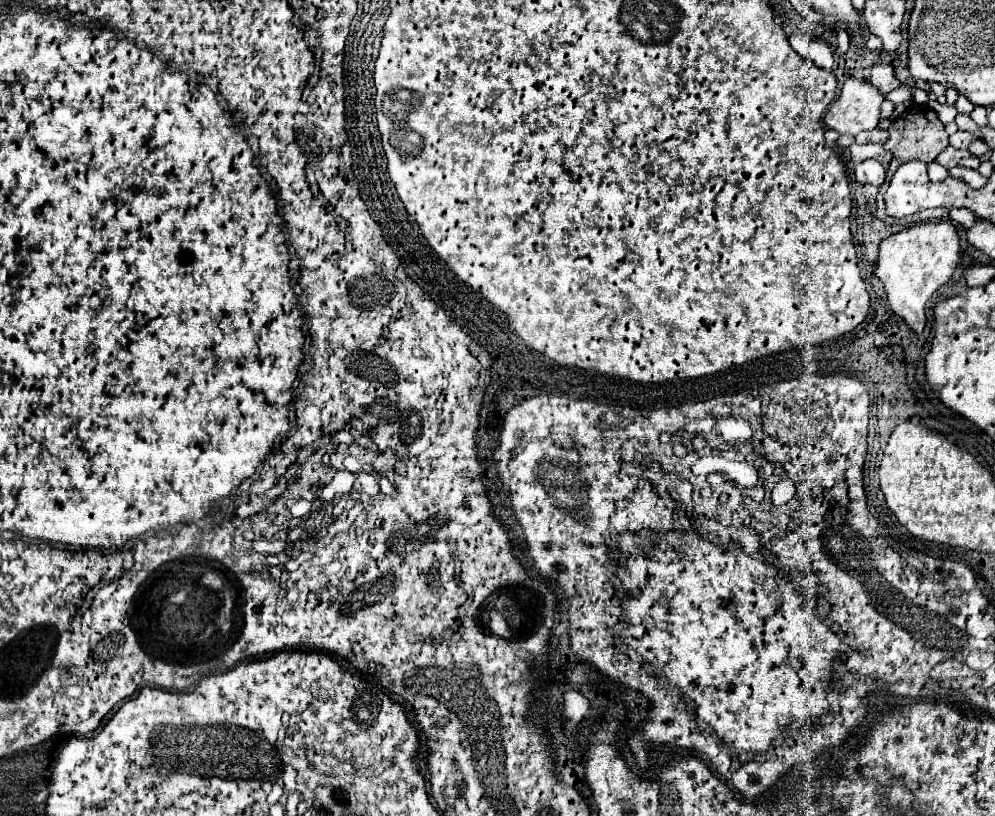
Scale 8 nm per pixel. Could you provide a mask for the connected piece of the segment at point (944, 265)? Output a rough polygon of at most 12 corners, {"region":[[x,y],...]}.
{"region":[[950,221],[880,245],[876,277],[914,333],[960,259]]}

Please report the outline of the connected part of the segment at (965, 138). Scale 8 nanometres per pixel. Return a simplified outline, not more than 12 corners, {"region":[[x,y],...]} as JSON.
{"region":[[956,131],[950,135],[954,149],[968,149],[974,141],[972,133]]}

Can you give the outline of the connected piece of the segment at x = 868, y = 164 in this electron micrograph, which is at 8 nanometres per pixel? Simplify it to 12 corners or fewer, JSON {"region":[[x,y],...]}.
{"region":[[878,161],[856,165],[858,183],[880,187],[886,177],[886,167]]}

